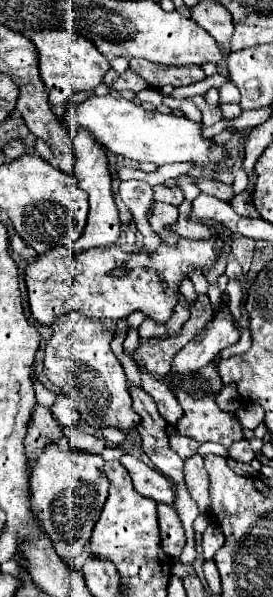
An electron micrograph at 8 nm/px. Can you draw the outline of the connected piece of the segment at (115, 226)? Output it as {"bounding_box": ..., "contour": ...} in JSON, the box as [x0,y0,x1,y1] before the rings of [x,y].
{"bounding_box":[73,128,120,252],"contour":[[[78,128],[74,136],[74,154],[76,154],[76,178],[80,182],[80,188],[90,196],[90,214],[88,214],[88,224],[84,228],[84,234],[74,242],[73,250],[82,252],[86,248],[98,248],[98,246],[110,246],[118,240],[120,236],[120,218],[118,218],[118,208],[114,204],[112,196],[112,176],[110,176],[110,166],[108,166],[108,150],[98,144],[86,128]]]}

